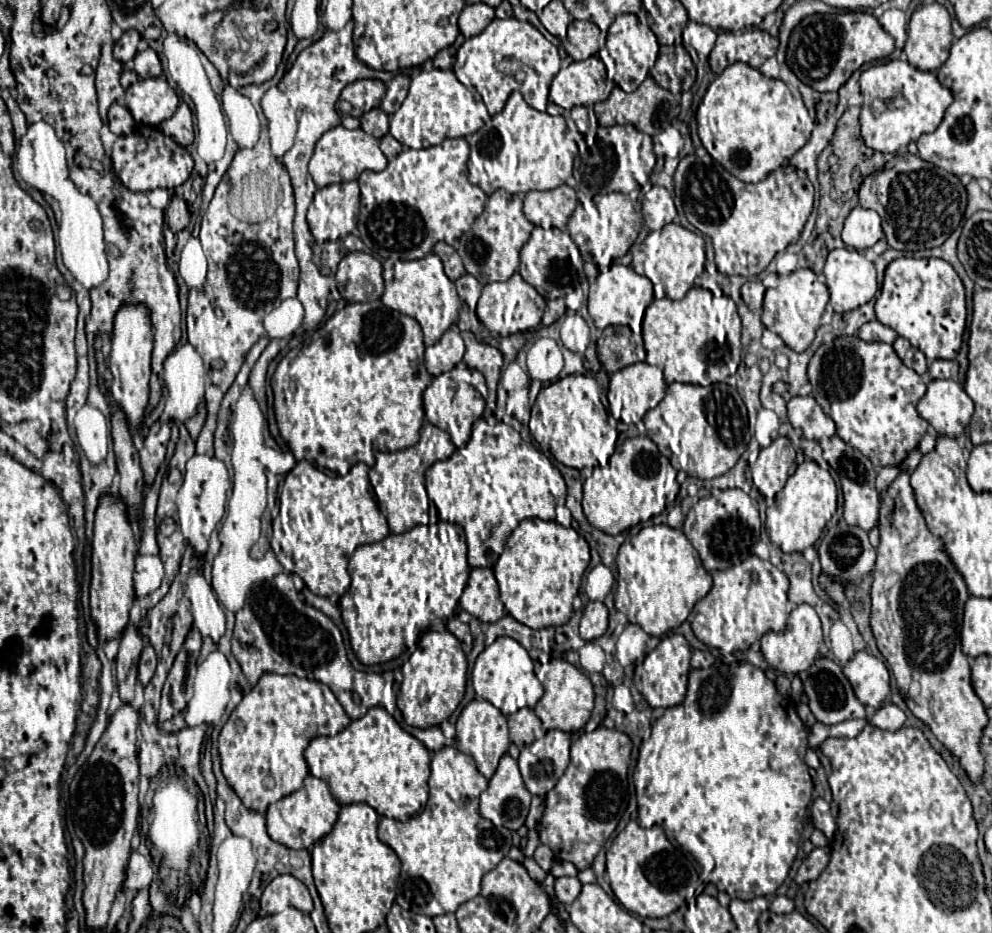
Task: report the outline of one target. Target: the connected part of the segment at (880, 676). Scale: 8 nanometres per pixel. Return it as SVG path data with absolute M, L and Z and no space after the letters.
M857 651L855 657L843 667L843 673L863 705L879 709L887 703L891 677L881 659L865 651Z

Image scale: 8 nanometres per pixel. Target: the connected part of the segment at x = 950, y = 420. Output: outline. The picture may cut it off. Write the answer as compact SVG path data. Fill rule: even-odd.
M937 379L927 385L927 393L917 403L917 413L943 437L961 437L973 415L973 401L961 387L961 383L953 379Z

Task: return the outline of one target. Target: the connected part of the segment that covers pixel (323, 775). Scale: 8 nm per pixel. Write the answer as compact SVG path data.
M383 707L369 709L339 735L311 740L304 756L310 773L329 785L333 797L341 805L367 803L383 817L407 821L427 803L431 755L427 747L401 729Z

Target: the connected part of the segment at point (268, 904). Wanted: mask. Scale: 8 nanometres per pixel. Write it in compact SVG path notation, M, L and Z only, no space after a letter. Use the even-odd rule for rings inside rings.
M277 875L263 891L261 909L263 913L279 913L285 907L297 907L311 913L313 901L307 887L293 875Z

